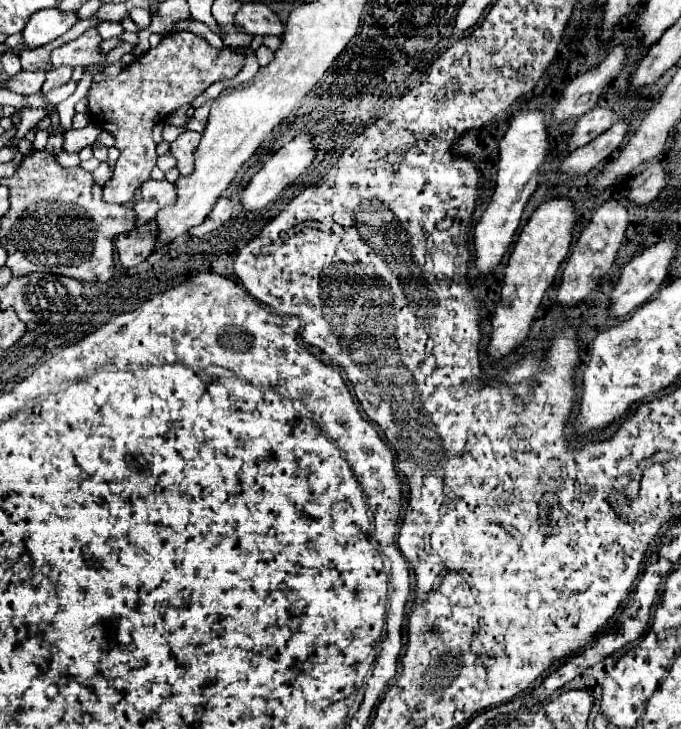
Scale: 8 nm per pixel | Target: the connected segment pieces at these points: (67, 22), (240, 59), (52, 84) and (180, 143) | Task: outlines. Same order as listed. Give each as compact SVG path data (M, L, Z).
M58 8L38 10L36 14L32 14L26 28L22 30L24 44L30 48L44 46L52 42L54 38L66 34L76 22L78 22L76 12L62 12Z
M170 32L158 46L144 52L128 64L118 78L94 82L88 92L90 120L98 128L110 132L120 150L120 158L112 170L112 178L104 184L104 200L126 204L136 190L150 178L156 166L156 144L152 140L152 126L172 114L178 106L190 104L212 82L234 78L244 66L244 56L230 48L212 48L204 38L192 32Z
M69 66L52 68L52 70L46 74L46 82L44 82L44 86L42 86L42 92L44 92L44 94L48 94L48 92L52 92L54 88L58 88L58 86L66 84L66 82L70 80L72 72L73 68Z
M186 130L180 134L172 144L170 144L170 154L176 158L176 168L180 174L190 174L192 172L192 152L200 142L200 132L190 132Z

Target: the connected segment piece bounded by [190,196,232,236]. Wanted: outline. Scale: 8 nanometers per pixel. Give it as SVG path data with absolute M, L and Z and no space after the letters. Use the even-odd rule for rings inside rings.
M222 196L222 198L216 202L216 206L212 208L210 216L206 216L206 220L204 220L200 226L192 228L190 234L192 234L192 236L204 236L204 234L208 234L208 232L220 228L220 226L222 226L224 222L228 222L230 218L232 218L232 204L230 204L230 200L228 200L226 196Z

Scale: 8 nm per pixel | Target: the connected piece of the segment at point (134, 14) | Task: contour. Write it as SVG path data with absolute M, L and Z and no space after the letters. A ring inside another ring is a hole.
M144 8L132 10L132 12L130 12L130 18L132 18L132 22L138 26L138 30L146 30L146 28L150 26L150 22L152 22L152 14L150 14L148 10L144 10Z

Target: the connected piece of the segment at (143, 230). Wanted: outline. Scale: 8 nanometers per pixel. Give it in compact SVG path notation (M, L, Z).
M144 224L140 228L134 228L130 232L118 234L116 236L116 250L118 250L118 260L122 266L138 266L144 262L150 252L154 250L154 240L156 240L156 226Z

